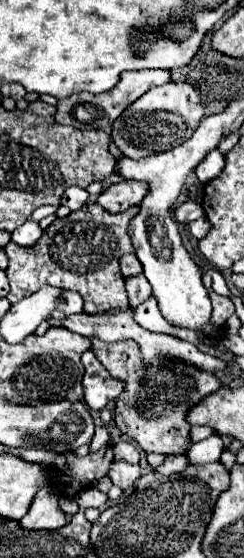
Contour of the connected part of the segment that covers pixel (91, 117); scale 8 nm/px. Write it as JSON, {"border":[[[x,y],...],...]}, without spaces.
{"border":[[[137,70],[137,72],[129,72],[129,74],[121,74],[119,84],[105,92],[105,94],[89,94],[89,92],[79,92],[73,94],[69,98],[63,98],[57,102],[57,114],[55,114],[55,122],[57,124],[67,124],[67,126],[77,126],[79,130],[91,130],[91,128],[99,128],[107,134],[111,134],[111,126],[113,122],[119,118],[119,114],[133,104],[141,94],[145,94],[149,88],[153,86],[161,86],[165,82],[171,82],[169,72],[165,70]]]}

